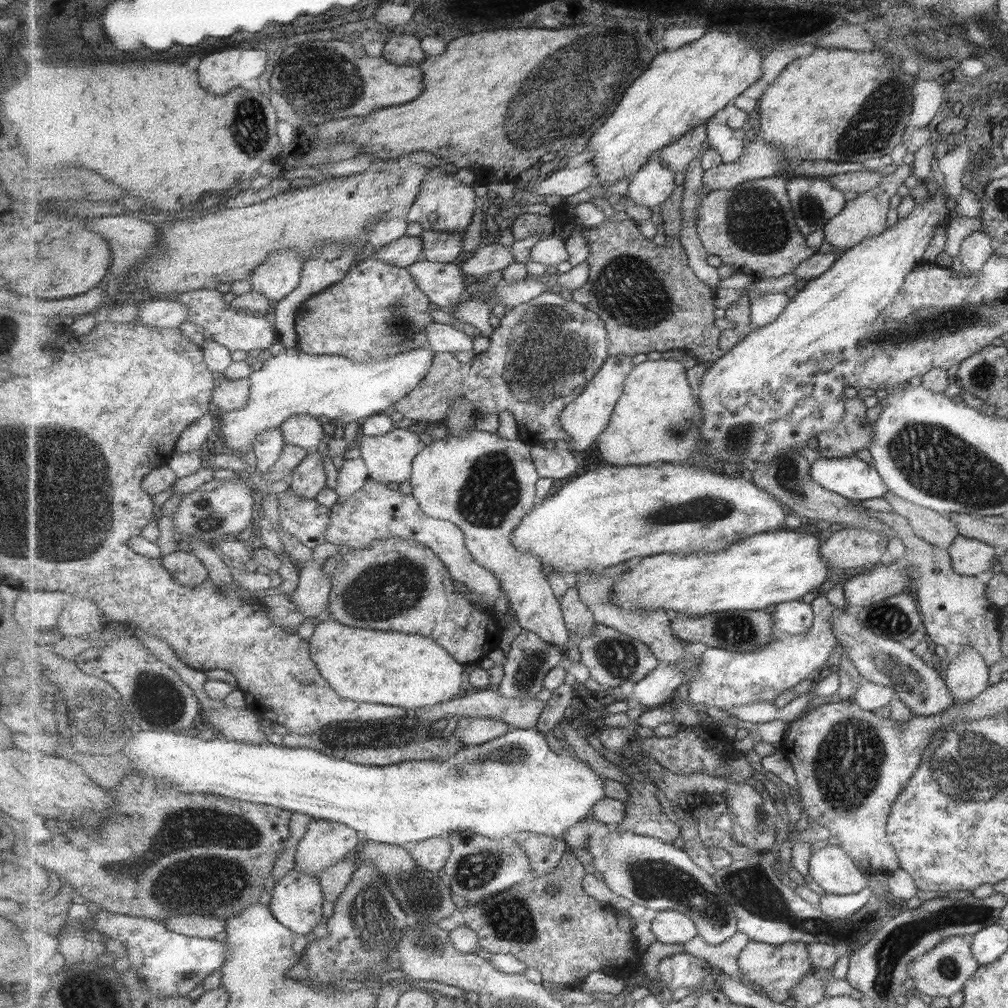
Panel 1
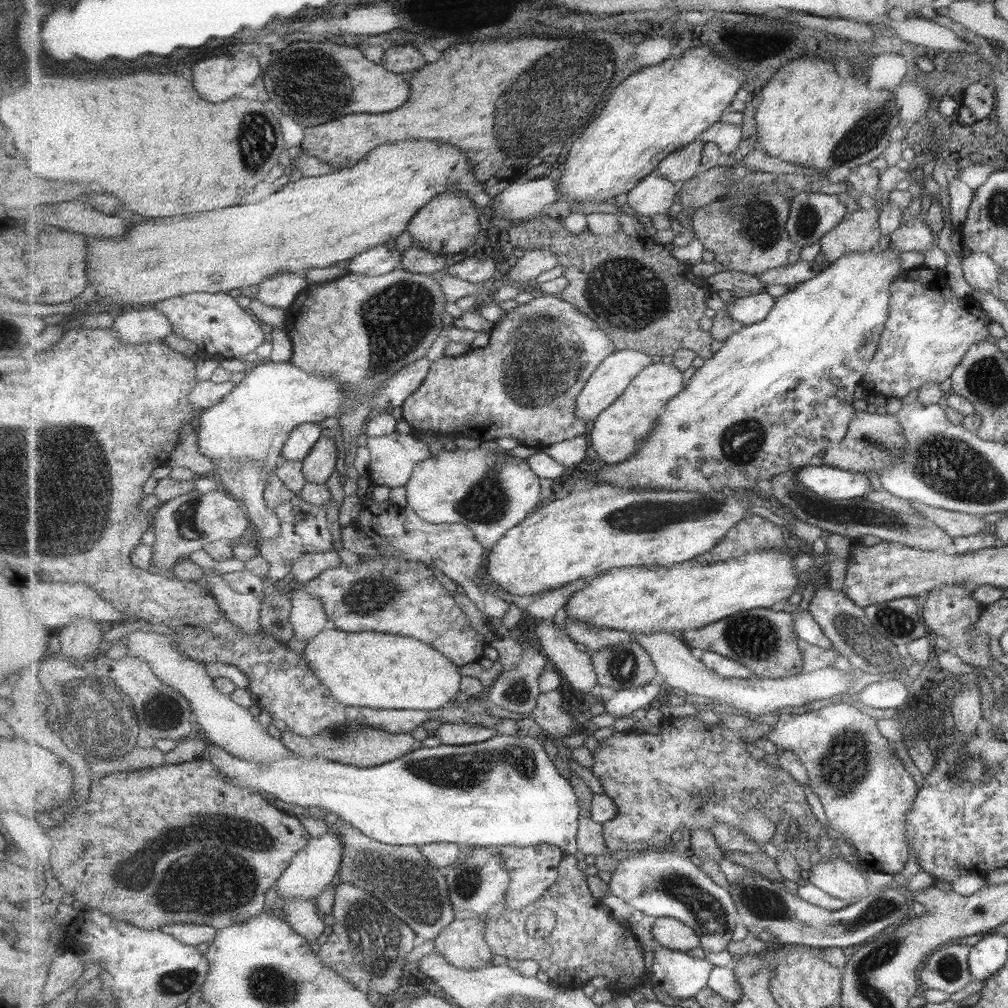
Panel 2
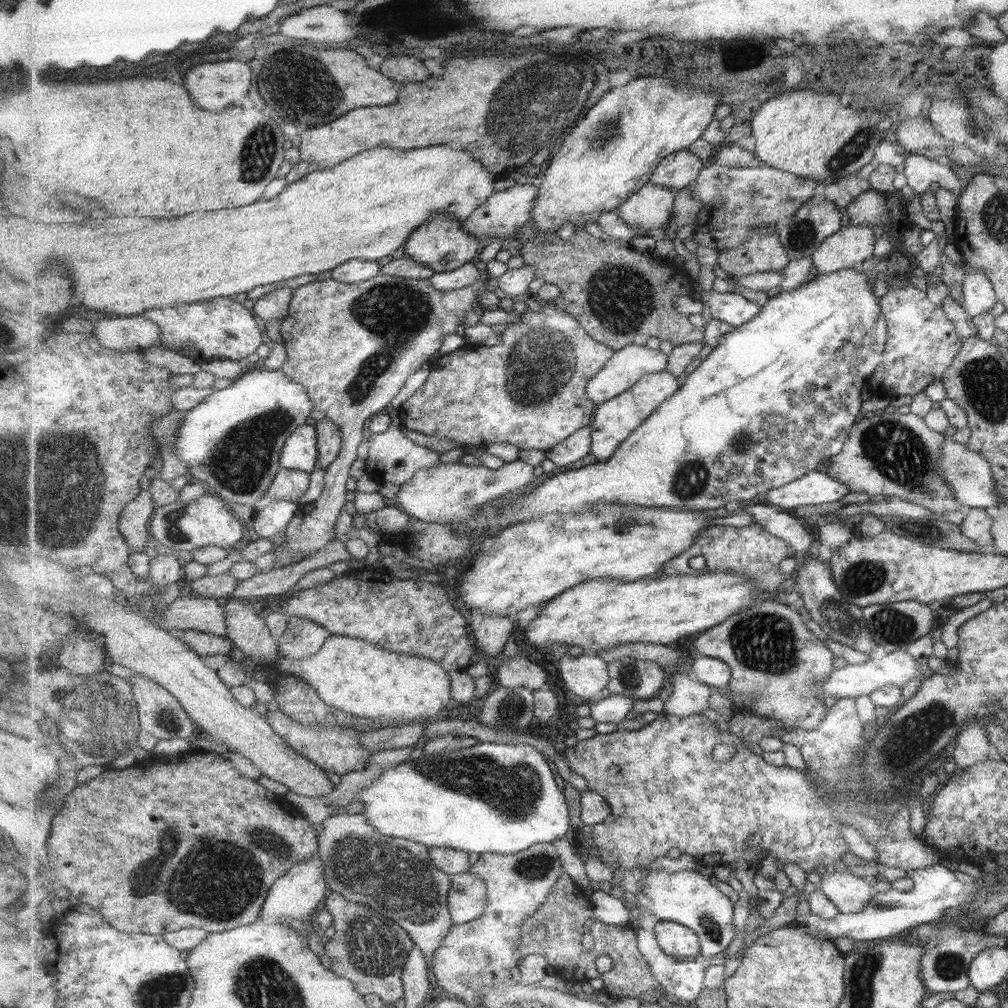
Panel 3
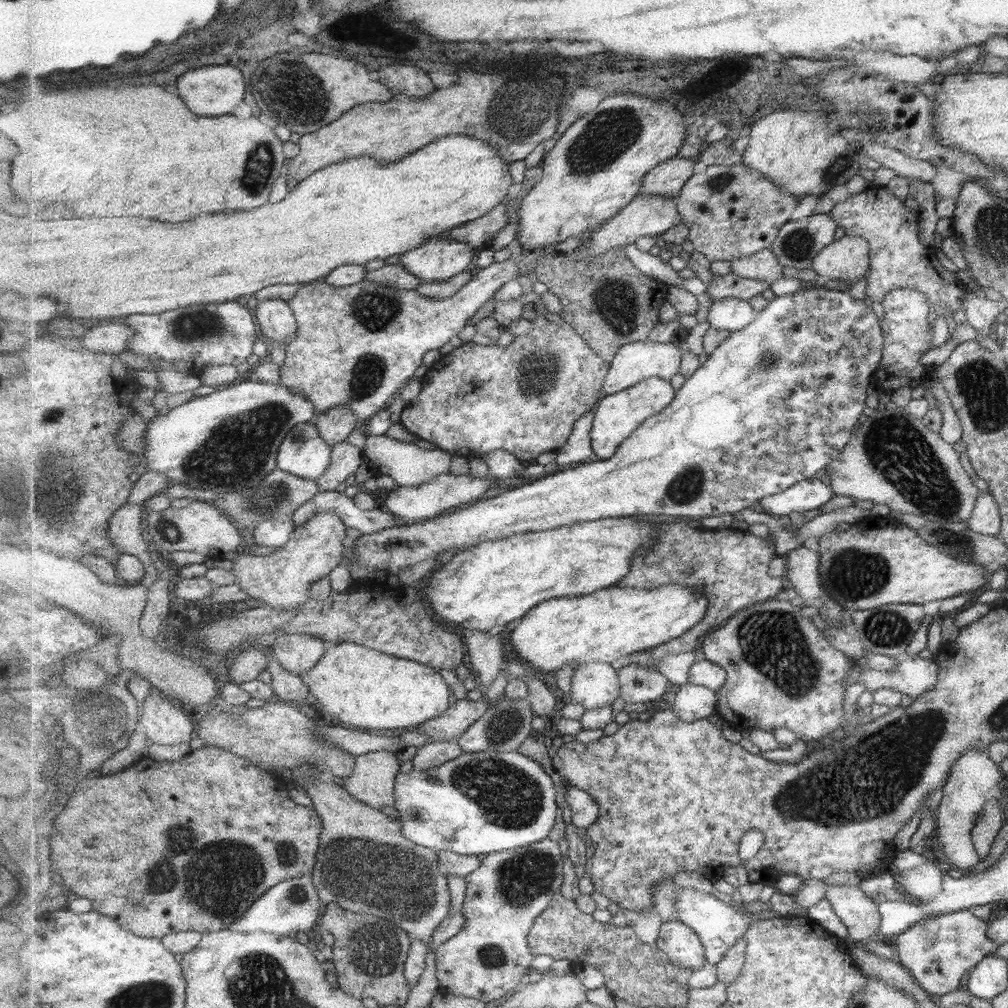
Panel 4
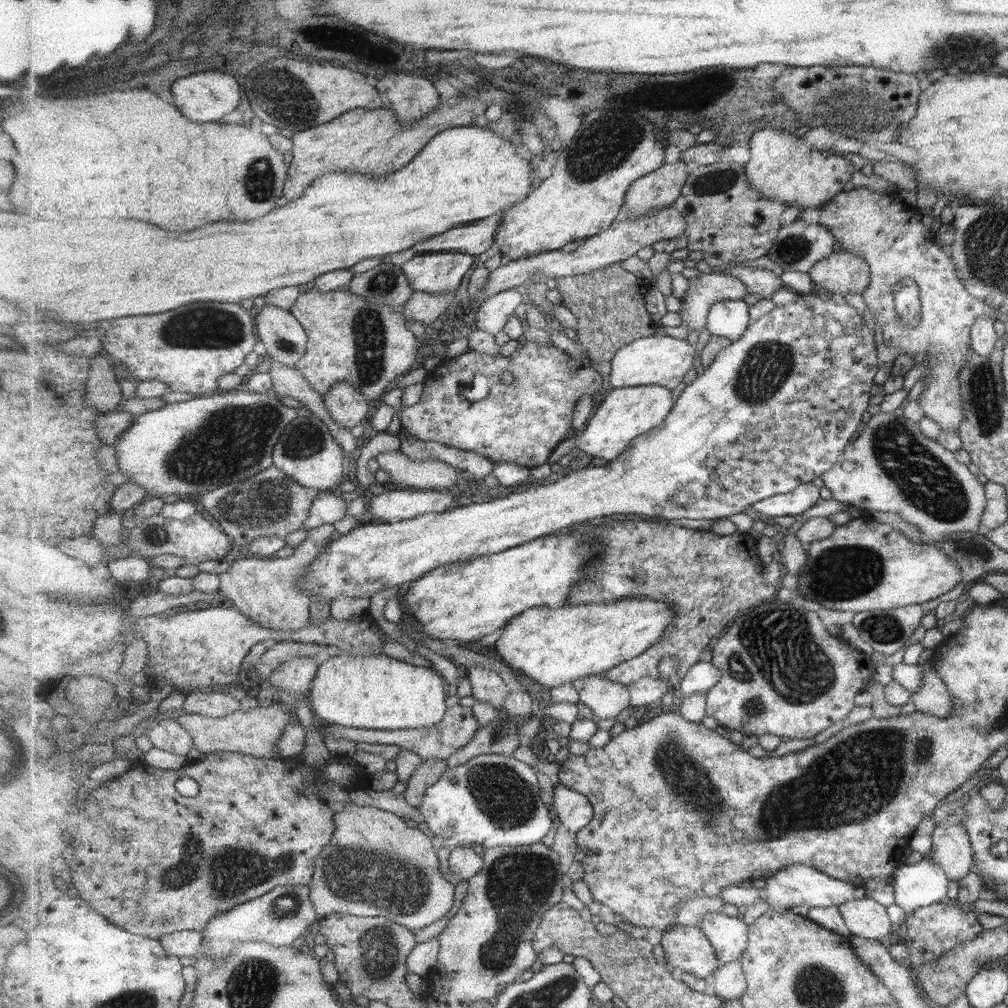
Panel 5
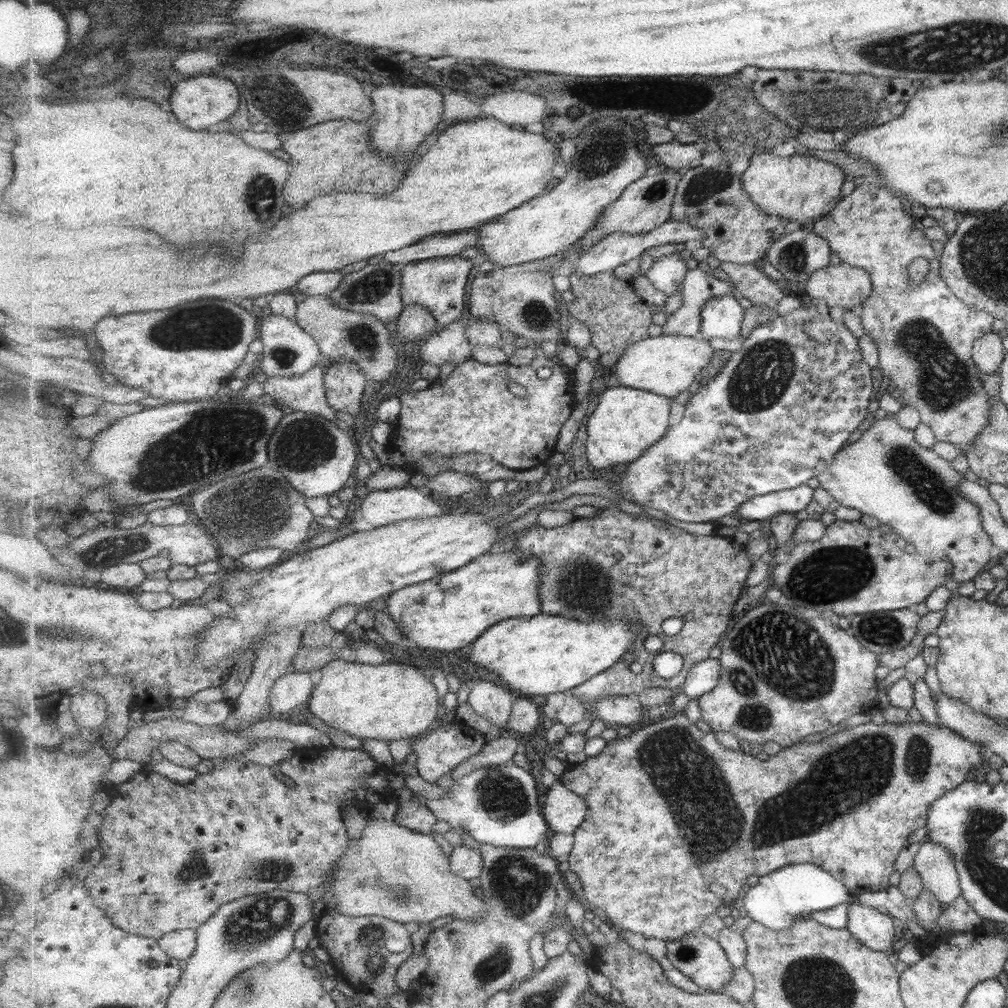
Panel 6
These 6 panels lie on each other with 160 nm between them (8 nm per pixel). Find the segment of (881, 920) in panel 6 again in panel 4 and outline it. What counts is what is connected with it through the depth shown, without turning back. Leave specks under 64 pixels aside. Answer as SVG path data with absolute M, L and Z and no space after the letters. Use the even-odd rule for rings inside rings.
M851 885L829 887L826 899L831 901L832 911L847 929L845 943L873 938L882 920L874 900Z

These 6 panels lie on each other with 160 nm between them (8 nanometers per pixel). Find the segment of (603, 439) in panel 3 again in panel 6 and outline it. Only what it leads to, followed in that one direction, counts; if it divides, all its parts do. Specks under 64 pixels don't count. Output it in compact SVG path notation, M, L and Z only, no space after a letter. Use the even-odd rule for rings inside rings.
M618 384L608 386L586 422L586 454L594 471L639 460L664 437L673 425L666 396Z

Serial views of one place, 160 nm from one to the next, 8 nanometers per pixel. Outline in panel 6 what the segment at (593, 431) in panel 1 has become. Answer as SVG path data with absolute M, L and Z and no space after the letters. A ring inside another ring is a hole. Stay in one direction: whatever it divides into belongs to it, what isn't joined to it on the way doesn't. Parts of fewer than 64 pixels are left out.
M661 334L630 346L621 355L621 360L618 360L612 374L615 384L673 399L687 392L696 380L701 380L702 370L714 359L715 353L715 348L707 339Z

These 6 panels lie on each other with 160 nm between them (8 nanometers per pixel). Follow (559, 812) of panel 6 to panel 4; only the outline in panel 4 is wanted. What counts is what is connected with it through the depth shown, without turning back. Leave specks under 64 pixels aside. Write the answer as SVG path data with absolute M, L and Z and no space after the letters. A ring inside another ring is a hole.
M567 785L565 799L572 811L572 823L583 831L595 823L601 814L595 798L580 788Z

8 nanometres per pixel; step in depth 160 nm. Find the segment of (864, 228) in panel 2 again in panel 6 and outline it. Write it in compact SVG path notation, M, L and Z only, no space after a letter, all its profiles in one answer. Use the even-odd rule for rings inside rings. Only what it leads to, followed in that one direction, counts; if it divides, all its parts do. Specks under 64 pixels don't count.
M839 263L811 275L802 295L808 300L824 301L827 307L858 311L872 287L870 275L865 271Z

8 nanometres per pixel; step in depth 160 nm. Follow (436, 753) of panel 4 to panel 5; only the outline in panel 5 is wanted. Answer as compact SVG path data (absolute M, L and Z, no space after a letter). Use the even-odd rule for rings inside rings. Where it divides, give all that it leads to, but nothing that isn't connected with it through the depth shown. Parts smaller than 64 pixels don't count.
M432 758L425 760L424 763L415 771L407 785L402 783L397 784L395 788L391 788L393 793L405 793L406 801L413 807L421 807L427 789L439 782L439 779L445 774L448 769L448 762L446 760L438 760Z

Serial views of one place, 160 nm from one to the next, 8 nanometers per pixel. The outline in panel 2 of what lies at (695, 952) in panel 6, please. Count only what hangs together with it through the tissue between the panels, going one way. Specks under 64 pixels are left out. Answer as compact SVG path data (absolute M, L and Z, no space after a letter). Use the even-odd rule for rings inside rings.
M657 918L651 931L664 948L673 951L693 952L702 944L702 939L695 929L676 918Z

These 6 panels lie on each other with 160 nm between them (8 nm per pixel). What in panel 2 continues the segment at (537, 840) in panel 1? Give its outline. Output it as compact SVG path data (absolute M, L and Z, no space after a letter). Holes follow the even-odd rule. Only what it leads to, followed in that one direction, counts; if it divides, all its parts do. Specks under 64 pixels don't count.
M541 843L537 846L494 848L494 852L498 851L511 877L509 888L506 890L505 909L523 910L543 898L546 892L558 882L560 866L565 857L562 848L554 844Z

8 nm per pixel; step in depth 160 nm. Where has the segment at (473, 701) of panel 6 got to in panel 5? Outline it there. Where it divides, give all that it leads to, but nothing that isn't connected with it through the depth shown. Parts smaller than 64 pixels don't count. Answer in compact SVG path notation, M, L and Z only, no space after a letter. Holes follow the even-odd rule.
M471 668L467 671L472 684L471 696L479 702L490 703L500 713L503 712L510 694L505 680L487 668Z

